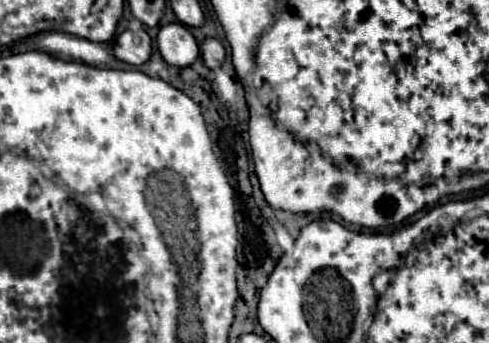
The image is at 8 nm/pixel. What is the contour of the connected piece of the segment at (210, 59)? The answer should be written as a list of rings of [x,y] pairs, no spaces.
[[[205,39],[201,43],[201,57],[209,69],[219,69],[225,61],[225,47],[219,39]]]

